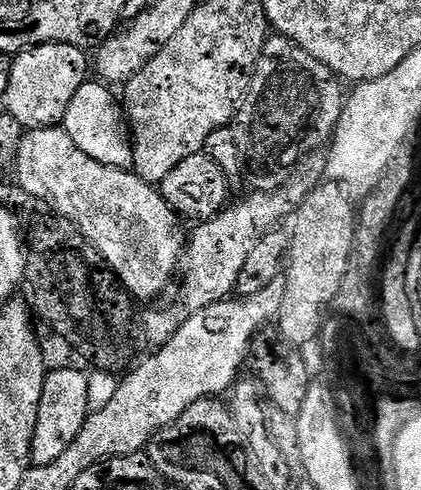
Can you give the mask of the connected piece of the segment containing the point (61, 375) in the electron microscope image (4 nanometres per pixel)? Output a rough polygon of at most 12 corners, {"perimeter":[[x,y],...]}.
{"perimeter":[[80,372],[46,376],[30,446],[55,463],[91,414]]}

